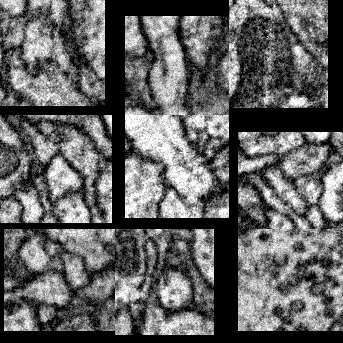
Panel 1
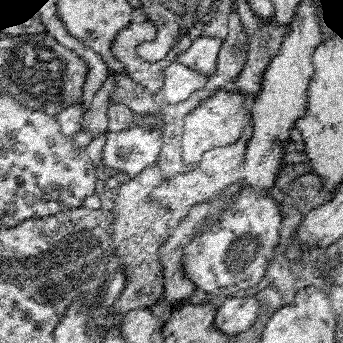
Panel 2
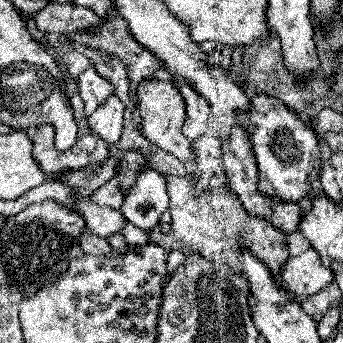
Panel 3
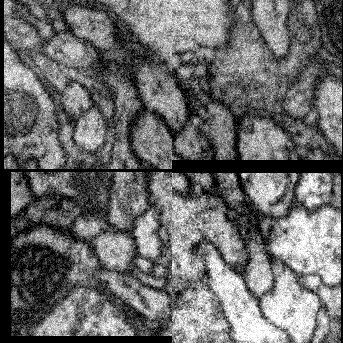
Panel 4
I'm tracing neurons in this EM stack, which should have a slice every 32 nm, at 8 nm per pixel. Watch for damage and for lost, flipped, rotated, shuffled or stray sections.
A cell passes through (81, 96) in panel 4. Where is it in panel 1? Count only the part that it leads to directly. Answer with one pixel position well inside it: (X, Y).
(62, 181)

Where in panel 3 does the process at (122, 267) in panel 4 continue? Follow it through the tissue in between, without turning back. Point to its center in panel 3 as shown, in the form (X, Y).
(102, 220)

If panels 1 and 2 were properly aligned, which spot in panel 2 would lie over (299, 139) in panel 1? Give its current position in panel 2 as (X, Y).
(156, 83)

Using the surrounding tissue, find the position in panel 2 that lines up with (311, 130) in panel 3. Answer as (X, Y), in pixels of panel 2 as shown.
(267, 267)

